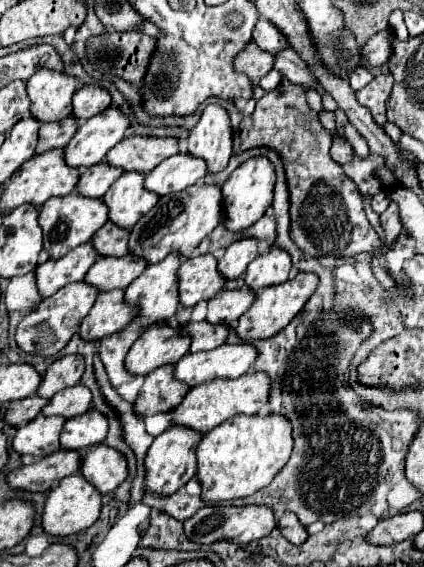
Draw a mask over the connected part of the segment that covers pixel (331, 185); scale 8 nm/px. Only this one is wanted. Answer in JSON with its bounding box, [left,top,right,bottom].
[234,78,384,262]

